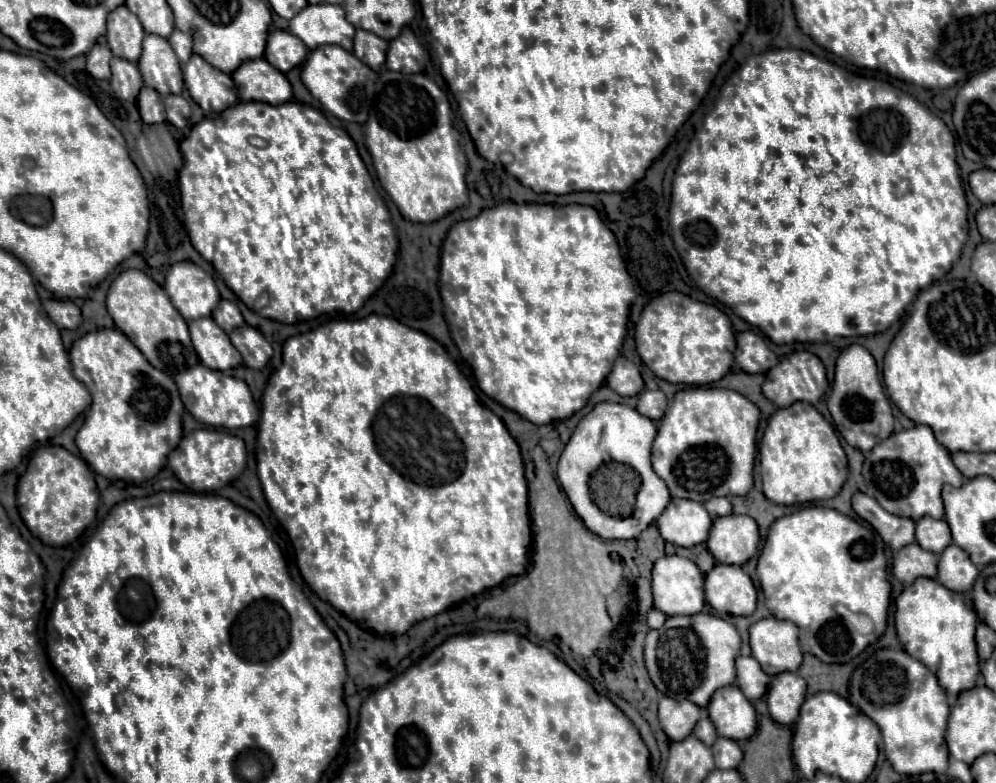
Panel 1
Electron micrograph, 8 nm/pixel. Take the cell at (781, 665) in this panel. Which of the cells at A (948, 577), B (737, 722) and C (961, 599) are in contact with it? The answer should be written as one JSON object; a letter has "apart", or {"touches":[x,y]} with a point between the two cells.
{"A":"apart","B":"apart","C":"apart"}

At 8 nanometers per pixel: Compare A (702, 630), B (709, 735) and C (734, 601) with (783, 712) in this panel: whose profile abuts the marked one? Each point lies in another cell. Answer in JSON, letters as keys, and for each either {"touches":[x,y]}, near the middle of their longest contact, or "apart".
{"A":"apart","B":"apart","C":"apart"}

